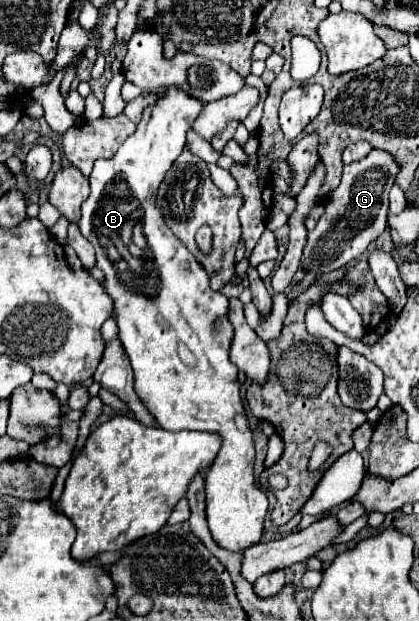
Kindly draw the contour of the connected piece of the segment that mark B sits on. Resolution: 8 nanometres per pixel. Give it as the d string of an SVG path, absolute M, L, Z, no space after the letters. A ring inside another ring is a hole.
M176 85L164 87L164 93L156 97L154 105L144 109L142 121L136 131L122 143L112 159L98 159L90 173L90 197L84 201L82 219L78 223L82 235L96 249L96 265L104 273L102 287L114 301L112 317L118 325L118 339L130 357L134 369L134 389L150 413L158 419L158 425L170 431L176 429L196 429L196 431L216 431L222 437L220 453L206 473L206 517L212 537L218 545L228 551L240 551L252 547L262 537L262 523L268 511L266 493L256 487L252 467L254 467L254 445L252 431L248 427L246 411L240 401L238 389L238 369L230 363L228 353L232 345L232 323L228 321L228 297L210 287L210 277L196 261L192 253L178 241L178 237L166 227L160 209L156 209L154 199L164 173L172 167L174 159L182 153L186 143L186 133L198 113L202 103L188 97ZM142 233L142 243L138 247L138 235Z

